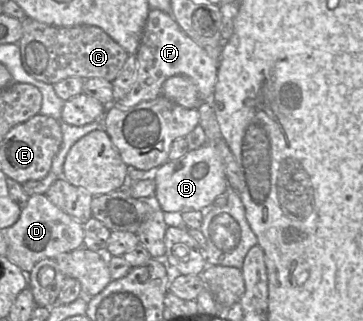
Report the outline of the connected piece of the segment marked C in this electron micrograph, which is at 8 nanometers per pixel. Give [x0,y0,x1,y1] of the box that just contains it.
[19,17,128,84]

